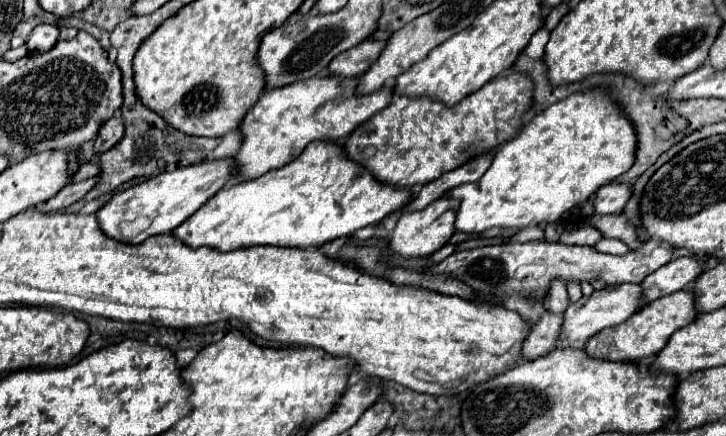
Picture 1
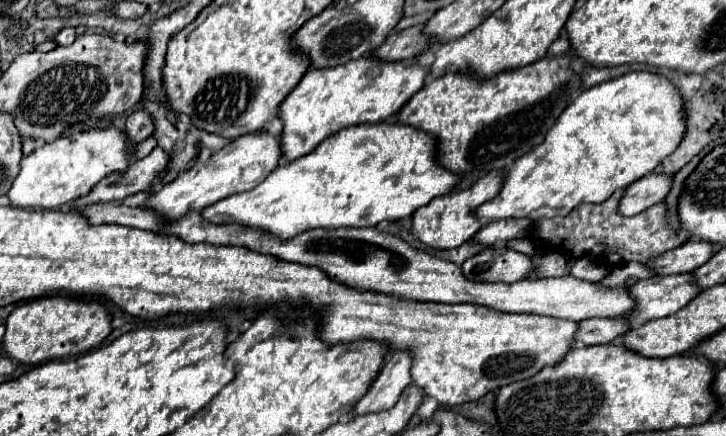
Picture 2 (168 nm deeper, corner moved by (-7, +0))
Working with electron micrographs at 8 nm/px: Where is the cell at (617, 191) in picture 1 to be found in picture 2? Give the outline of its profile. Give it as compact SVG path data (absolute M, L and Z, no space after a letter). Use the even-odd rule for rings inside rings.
M650 173L646 177L638 179L636 183L632 183L626 189L618 211L626 217L632 217L632 215L638 215L644 209L664 201L664 197L672 189L672 179L674 179L672 175L658 175L658 173Z

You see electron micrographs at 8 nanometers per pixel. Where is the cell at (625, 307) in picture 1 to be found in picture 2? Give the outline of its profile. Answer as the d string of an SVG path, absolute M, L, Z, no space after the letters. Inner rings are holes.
M690 273L642 279L630 287L630 293L636 299L636 311L628 317L628 321L632 325L642 325L650 319L674 315L686 307L686 303L690 303L700 291L700 287L694 287Z

